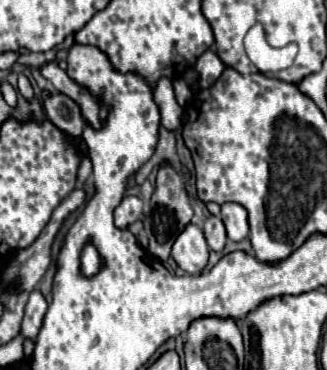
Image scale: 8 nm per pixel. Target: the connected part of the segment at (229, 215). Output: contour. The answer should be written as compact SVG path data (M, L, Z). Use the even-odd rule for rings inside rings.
M231 202L223 204L221 218L225 222L229 240L239 242L249 236L249 218L247 218L247 210L241 204L231 204Z

